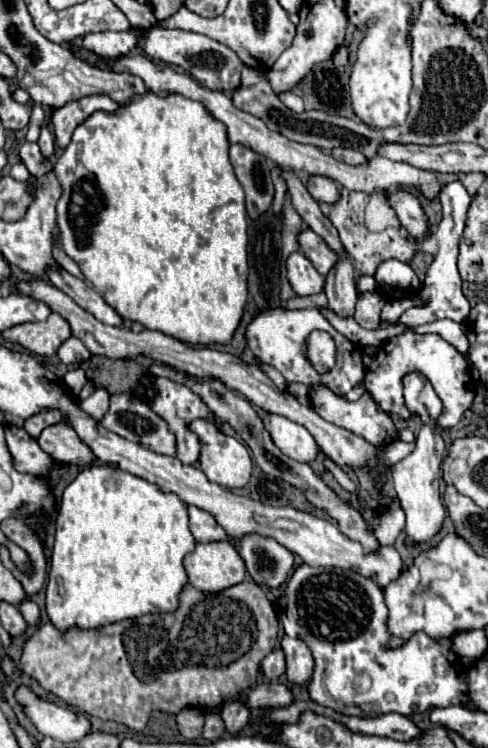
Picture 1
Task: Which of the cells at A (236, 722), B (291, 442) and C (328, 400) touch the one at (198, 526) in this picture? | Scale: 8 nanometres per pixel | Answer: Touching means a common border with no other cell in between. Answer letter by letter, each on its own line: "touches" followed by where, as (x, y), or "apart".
A: apart
B: apart
C: apart

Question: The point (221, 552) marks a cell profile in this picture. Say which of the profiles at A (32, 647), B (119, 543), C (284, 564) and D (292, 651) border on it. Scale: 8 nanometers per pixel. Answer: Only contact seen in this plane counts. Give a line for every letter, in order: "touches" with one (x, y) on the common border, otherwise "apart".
A: touches (215, 592)
B: touches (183, 563)
C: touches (241, 557)
D: apart

